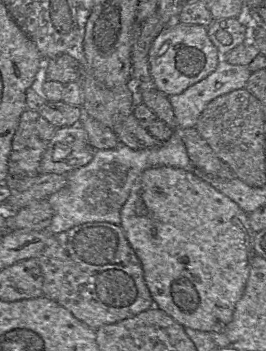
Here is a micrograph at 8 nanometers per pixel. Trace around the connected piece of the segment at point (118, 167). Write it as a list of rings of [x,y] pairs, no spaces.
[[[173,131],[168,141],[150,149],[133,150],[119,144],[113,149],[96,150],[89,164],[66,174],[66,185],[47,198],[53,209],[50,233],[58,234],[87,222],[110,222],[120,225],[121,209],[136,180],[143,171],[159,166],[191,170],[192,162],[177,131]]]

